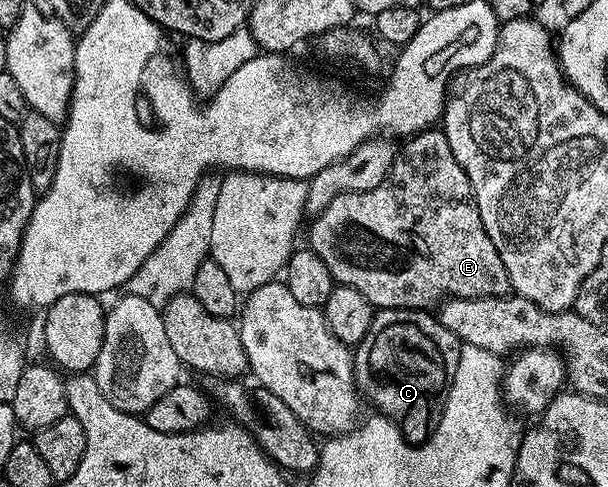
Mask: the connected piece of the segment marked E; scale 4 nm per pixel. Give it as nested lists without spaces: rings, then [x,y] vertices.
[[[442,129],[420,130],[419,133],[410,135],[404,142],[407,143],[401,146],[396,153],[395,163],[389,168],[385,180],[381,180],[381,184],[377,184],[377,188],[373,188],[369,192],[349,192],[337,196],[320,214],[316,214],[310,219],[311,242],[309,242],[309,248],[314,254],[321,256],[321,260],[325,260],[325,268],[329,268],[329,272],[335,277],[338,285],[357,288],[357,292],[361,292],[361,296],[365,296],[365,300],[369,300],[369,304],[379,310],[430,311],[448,298],[501,298],[510,295],[512,293],[511,281],[505,272],[505,264],[501,264],[501,256],[497,252],[493,240],[489,240],[489,232],[485,232],[485,228],[481,224],[479,209],[472,201],[469,176],[465,176],[461,164],[457,164],[457,156],[453,156],[453,148],[449,148],[449,140],[443,134]]]

